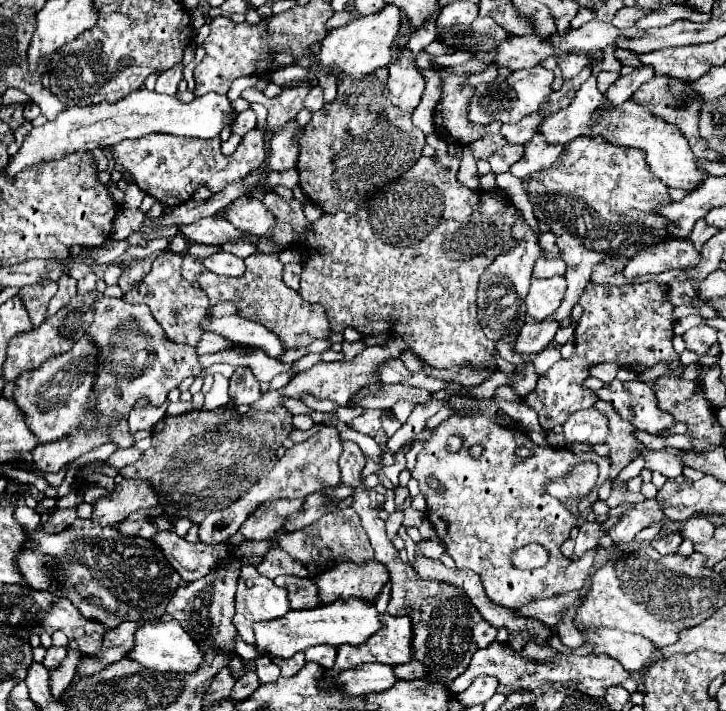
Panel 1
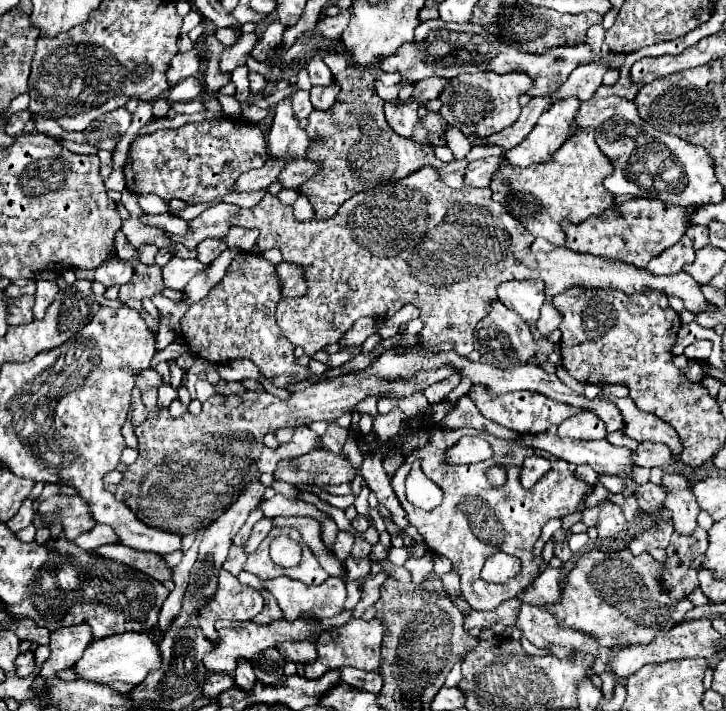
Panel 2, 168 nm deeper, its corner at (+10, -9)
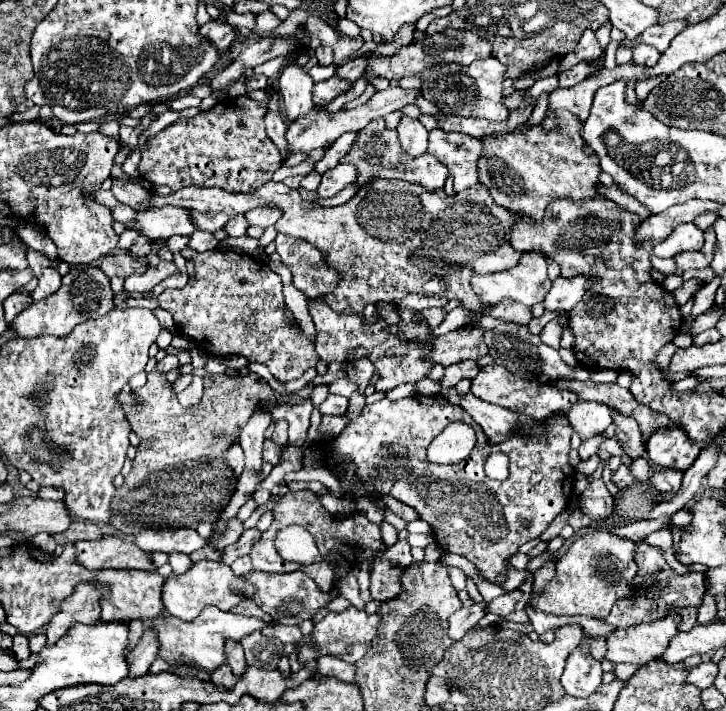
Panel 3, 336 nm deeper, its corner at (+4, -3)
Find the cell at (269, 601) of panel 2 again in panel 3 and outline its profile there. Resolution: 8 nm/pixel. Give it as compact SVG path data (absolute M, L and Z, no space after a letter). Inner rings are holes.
M240 600L240 604L236 604L234 608L230 608L230 612L234 614L242 614L242 616L254 616L254 618L260 618L264 622L270 624L270 616L266 616L266 612L262 612L252 600Z

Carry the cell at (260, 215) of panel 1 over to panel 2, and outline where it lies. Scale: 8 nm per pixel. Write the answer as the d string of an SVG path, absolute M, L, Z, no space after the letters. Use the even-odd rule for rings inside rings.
M214 204L192 220L192 234L188 238L174 238L172 234L168 234L168 238L182 242L186 248L194 250L196 244L206 238L224 238L224 234L228 234L232 228L230 220L238 216L238 210L240 206L236 204Z

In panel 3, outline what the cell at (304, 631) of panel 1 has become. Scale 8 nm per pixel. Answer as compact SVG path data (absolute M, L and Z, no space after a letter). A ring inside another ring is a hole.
M206 606L202 610L202 614L192 620L192 622L184 622L178 618L140 618L144 630L152 628L158 636L158 656L172 664L198 664L204 670L214 670L220 664L226 662L224 658L224 640L232 638L232 640L240 640L242 636L254 632L254 630L262 630L264 626L268 626L266 622L258 620L258 618L246 618L246 616L238 616L232 612L224 612L218 610L214 606Z

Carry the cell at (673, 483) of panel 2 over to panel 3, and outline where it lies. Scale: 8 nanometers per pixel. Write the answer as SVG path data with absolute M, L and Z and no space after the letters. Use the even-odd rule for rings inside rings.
M660 468L652 474L650 482L654 484L654 488L658 492L676 492L680 488L680 482L682 482L682 472L678 470L672 470L672 468Z

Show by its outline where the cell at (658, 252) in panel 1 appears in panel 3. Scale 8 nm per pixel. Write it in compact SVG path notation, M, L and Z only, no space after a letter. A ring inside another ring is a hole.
M692 222L688 224L680 224L670 238L666 238L662 244L654 246L654 256L658 258L672 258L678 252L692 252L692 250L700 250L704 244L704 236L702 230L698 230Z

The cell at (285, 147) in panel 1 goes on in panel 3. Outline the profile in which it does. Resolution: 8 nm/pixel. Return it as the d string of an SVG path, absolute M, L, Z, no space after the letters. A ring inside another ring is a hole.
M290 62L280 70L278 88L286 106L286 118L294 122L298 116L306 116L306 112L312 110L312 88L314 80L308 72L304 72L302 66L296 62Z

